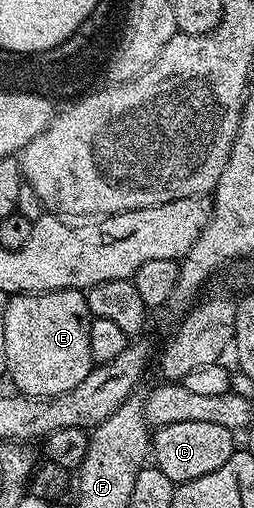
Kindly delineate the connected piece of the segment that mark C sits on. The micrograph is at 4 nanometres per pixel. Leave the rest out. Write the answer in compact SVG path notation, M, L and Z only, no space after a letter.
M179 421L177 425L164 425L152 435L152 459L160 473L168 476L175 485L196 481L196 477L220 469L236 450L234 432L212 421Z

